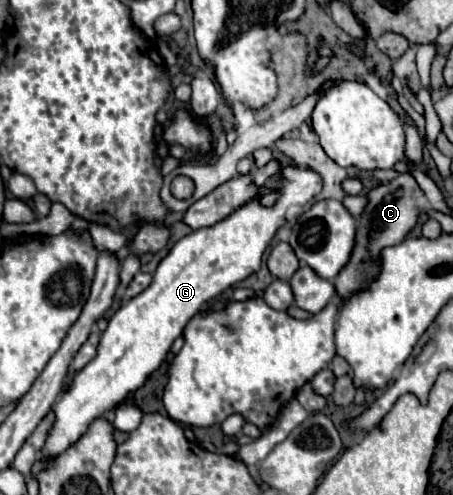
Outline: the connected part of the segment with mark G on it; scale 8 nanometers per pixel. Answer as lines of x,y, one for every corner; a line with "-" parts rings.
297,165
281,167
279,181
275,185
279,197
271,207
261,205
259,199
251,199
223,221
191,231
179,239
157,265
151,285
131,301
123,303
111,317
101,335
95,359
75,373
69,387
61,391
59,401
53,405
55,421
47,431
47,439
41,449
43,459
57,459
65,449
81,439
95,419
123,403
129,393
137,391
145,379
159,369
173,341
183,333
189,319
199,313
203,305
217,299
231,285
259,271
267,245
285,225
285,209
293,203
311,201
321,187
321,177
313,169
301,169

